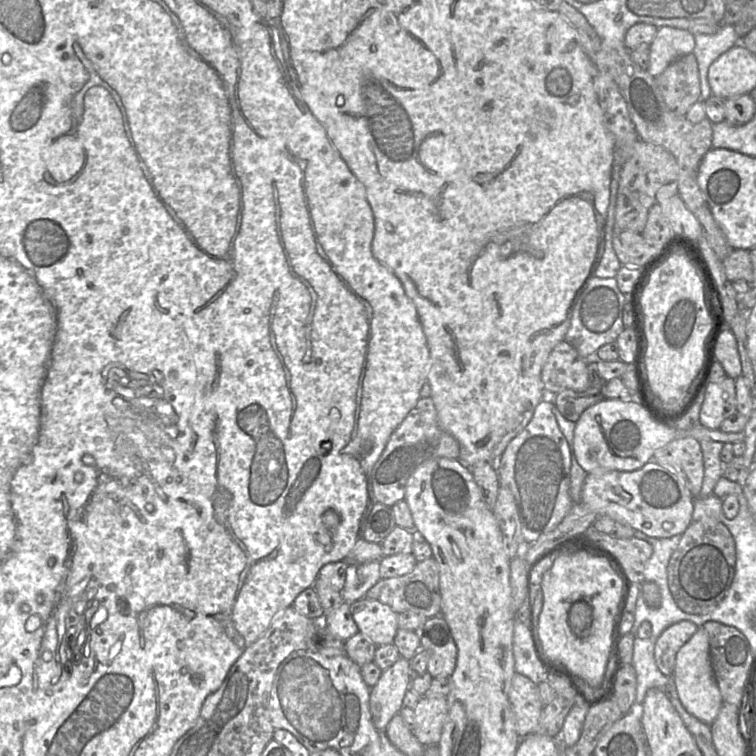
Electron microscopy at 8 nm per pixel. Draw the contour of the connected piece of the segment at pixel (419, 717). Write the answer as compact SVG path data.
M422 695L413 709L414 735L425 746L437 745L448 716L446 697Z

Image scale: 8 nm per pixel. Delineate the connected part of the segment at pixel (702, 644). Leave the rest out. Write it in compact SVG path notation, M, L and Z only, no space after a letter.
M699 628L679 649L670 678L683 707L698 720L710 726L718 716L723 700L713 674L709 638L704 630Z

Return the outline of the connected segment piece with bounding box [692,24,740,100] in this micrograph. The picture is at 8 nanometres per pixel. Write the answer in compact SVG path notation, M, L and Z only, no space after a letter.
M721 24L713 35L694 35L695 47L692 54L695 56L700 76L701 100L712 96L707 81L709 66L724 52L736 46L740 37L732 25Z

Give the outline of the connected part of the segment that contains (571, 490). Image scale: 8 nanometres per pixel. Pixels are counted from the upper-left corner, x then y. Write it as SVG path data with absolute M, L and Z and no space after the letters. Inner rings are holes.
M541 401L527 426L514 437L497 460L494 468L497 471L500 486L508 489L517 506L521 532L526 542L537 540L542 534L554 530L580 500L585 481L582 468L576 463L571 445L562 433L551 401Z

